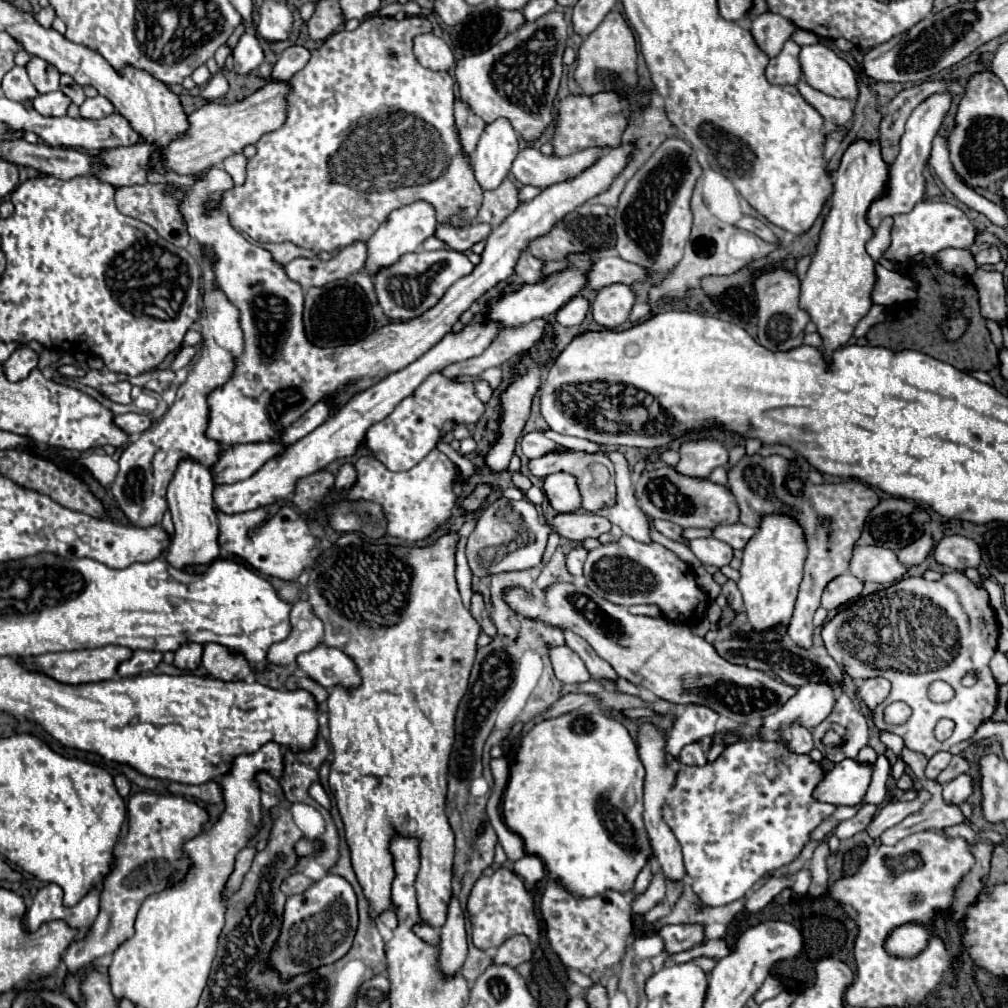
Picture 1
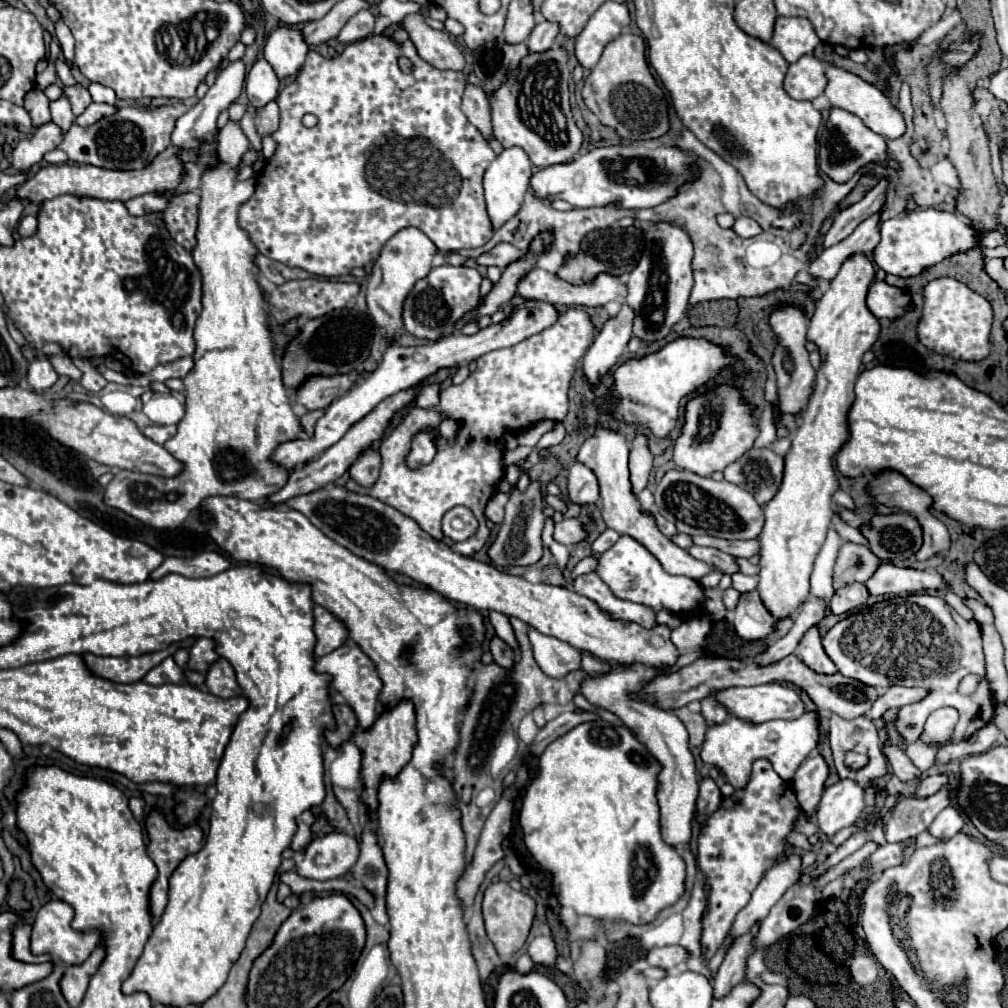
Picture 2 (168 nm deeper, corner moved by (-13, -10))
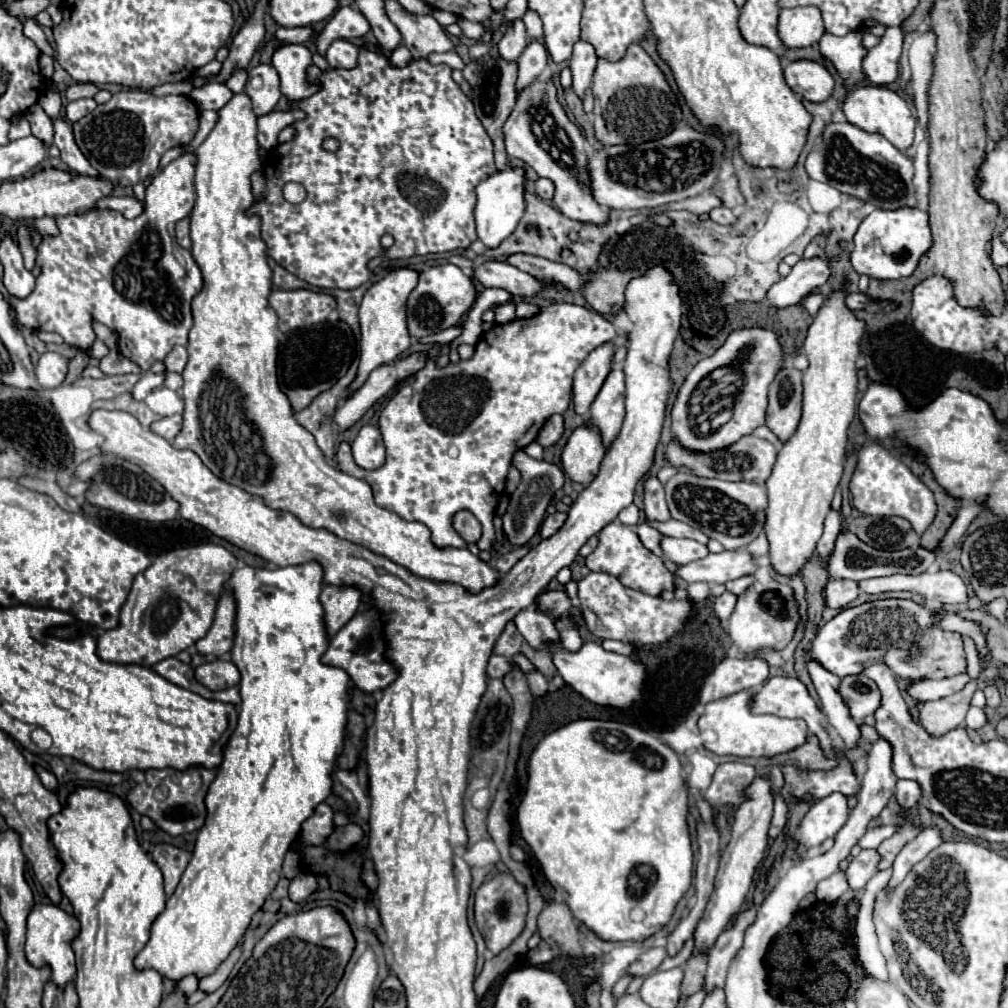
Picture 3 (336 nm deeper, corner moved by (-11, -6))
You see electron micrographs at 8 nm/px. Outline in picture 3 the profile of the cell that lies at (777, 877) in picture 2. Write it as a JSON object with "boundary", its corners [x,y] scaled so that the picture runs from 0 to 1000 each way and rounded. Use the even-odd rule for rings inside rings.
{"boundary":[[[743,896],[743,902],[733,904],[727,918],[723,922],[719,922],[713,928],[713,932],[709,934],[707,941],[703,943],[703,959],[701,959],[701,965],[699,965],[701,983],[705,983],[707,979],[719,977],[723,955],[729,949],[729,945],[735,941],[739,922],[749,914],[749,910],[751,910],[751,898]]]}

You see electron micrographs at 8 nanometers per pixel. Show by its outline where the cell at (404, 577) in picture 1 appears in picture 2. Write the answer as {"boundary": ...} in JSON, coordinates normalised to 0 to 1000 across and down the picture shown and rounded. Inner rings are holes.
{"boundary":[[[400,695],[390,703],[376,705],[376,711],[370,717],[370,721],[364,723],[364,725],[354,723],[352,729],[350,729],[350,735],[360,745],[360,749],[358,749],[358,777],[360,777],[358,795],[368,805],[372,805],[372,801],[374,801],[374,781],[376,781],[378,773],[380,771],[392,771],[408,753],[408,745],[410,745],[412,735],[414,735],[410,697]]]}

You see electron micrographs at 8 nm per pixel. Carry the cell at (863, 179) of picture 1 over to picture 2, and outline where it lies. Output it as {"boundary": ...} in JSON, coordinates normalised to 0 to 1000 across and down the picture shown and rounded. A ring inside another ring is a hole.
{"boundary":[[[858,253],[842,255],[811,301],[801,326],[801,338],[811,342],[816,358],[811,368],[809,388],[803,394],[795,422],[789,426],[785,445],[779,451],[773,487],[759,501],[759,523],[753,531],[755,566],[751,584],[763,608],[771,614],[785,610],[797,596],[801,596],[807,559],[824,523],[824,493],[832,485],[826,453],[842,436],[840,410],[848,398],[846,384],[854,368],[854,356],[872,332],[872,318],[858,303],[866,275],[868,265]]]}

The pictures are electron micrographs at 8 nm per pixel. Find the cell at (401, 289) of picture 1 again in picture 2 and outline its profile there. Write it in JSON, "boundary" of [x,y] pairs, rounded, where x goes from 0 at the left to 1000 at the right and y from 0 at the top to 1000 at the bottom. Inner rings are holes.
{"boundary":[[[439,263],[439,265],[428,267],[424,275],[420,275],[412,281],[410,289],[402,297],[402,303],[400,303],[402,326],[408,332],[412,332],[414,336],[424,336],[424,338],[436,338],[436,336],[447,332],[451,326],[451,320],[463,309],[473,305],[473,301],[477,297],[475,283],[477,283],[477,273],[469,265]]]}

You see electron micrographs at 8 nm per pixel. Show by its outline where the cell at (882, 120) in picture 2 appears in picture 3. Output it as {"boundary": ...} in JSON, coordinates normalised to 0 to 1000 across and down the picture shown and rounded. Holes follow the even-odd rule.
{"boundary":[[[872,84],[846,86],[838,92],[838,96],[834,100],[834,108],[836,108],[842,122],[854,126],[856,130],[876,134],[890,148],[900,148],[906,142],[908,118],[904,114],[904,108],[902,108],[900,100],[894,94],[890,94],[888,90],[884,90],[882,86],[872,86]]]}

